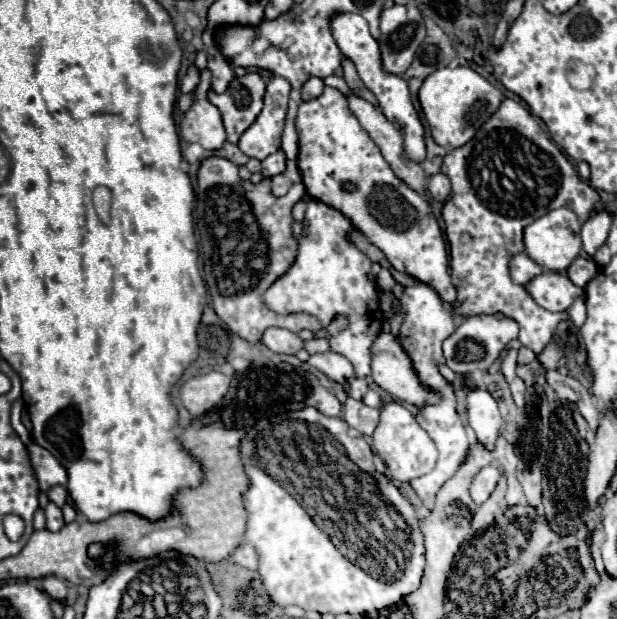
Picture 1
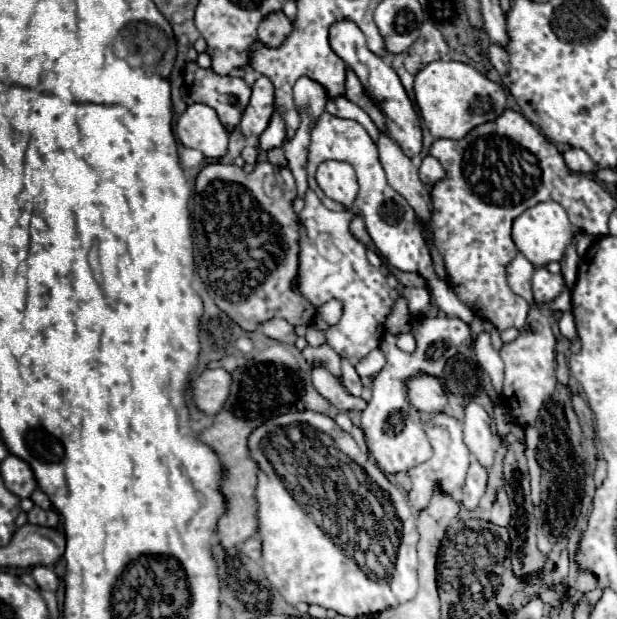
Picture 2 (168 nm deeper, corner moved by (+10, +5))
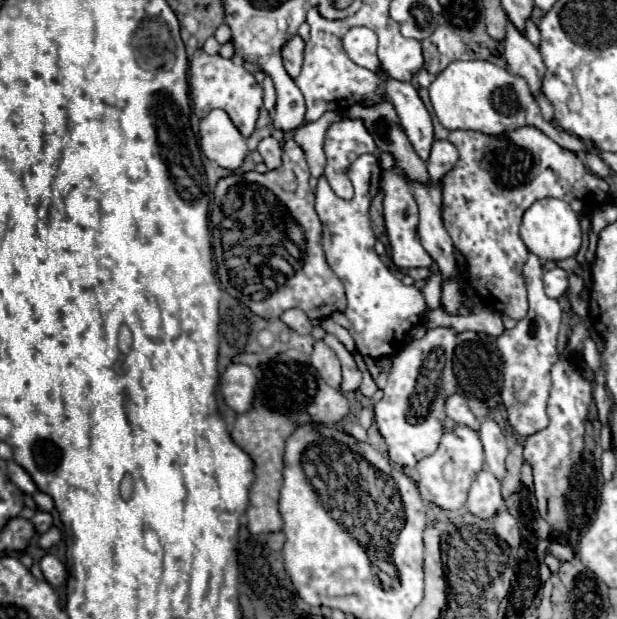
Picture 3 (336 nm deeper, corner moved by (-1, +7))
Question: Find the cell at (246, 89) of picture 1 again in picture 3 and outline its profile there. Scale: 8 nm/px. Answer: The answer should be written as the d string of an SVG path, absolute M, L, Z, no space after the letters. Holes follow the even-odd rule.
M198 49L190 61L190 97L194 101L194 111L202 119L212 109L224 109L232 123L244 137L250 137L256 127L256 119L262 105L262 89L254 75L244 69L236 59L224 59L220 55L208 55Z

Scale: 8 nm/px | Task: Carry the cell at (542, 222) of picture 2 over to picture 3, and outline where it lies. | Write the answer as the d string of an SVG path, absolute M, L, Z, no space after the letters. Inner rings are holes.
M540 199L526 209L520 225L520 237L526 243L528 251L536 253L540 259L560 261L566 257L574 257L578 253L582 243L582 229L580 229L578 215L572 211L572 207L566 201Z

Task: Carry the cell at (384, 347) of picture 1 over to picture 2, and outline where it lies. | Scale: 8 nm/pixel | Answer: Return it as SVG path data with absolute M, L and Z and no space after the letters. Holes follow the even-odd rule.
M413 375L409 379L409 401L413 407L417 407L423 413L439 413L447 409L447 393L437 377L425 375Z

